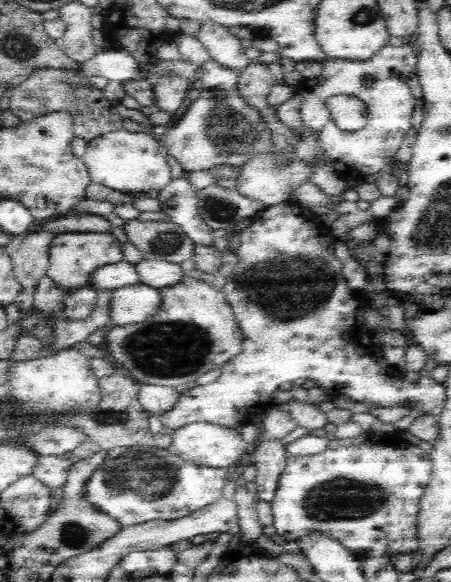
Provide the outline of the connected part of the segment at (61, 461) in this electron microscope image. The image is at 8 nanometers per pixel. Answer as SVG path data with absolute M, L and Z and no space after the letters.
M42 455L31 474L52 492L62 490L65 487L72 463L72 459L64 459L62 456Z

